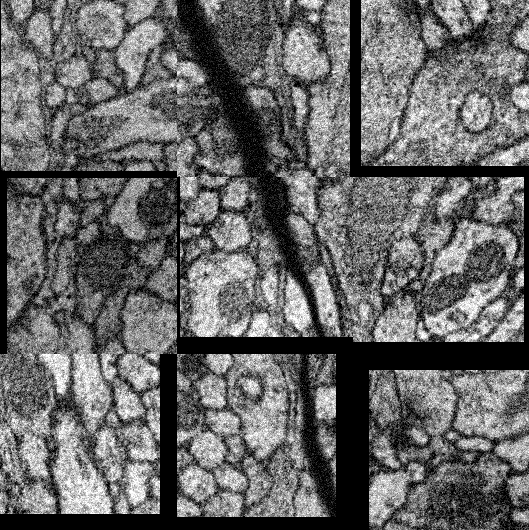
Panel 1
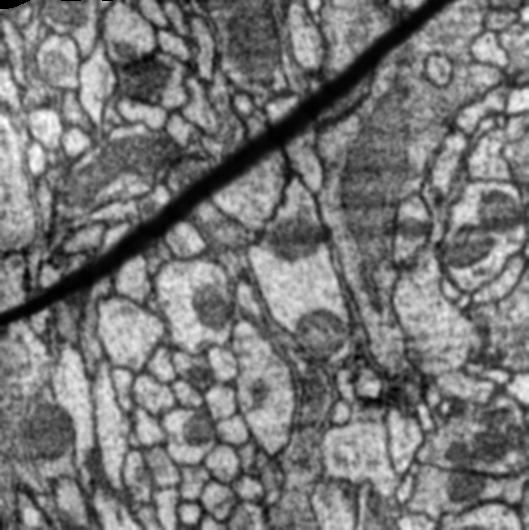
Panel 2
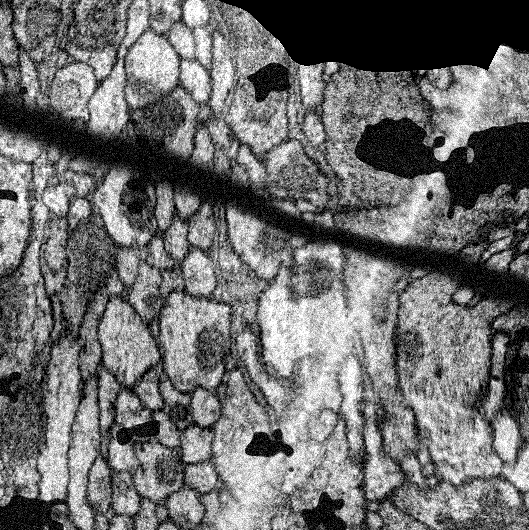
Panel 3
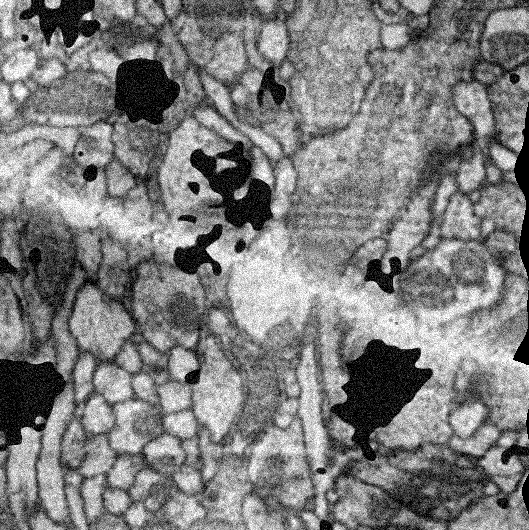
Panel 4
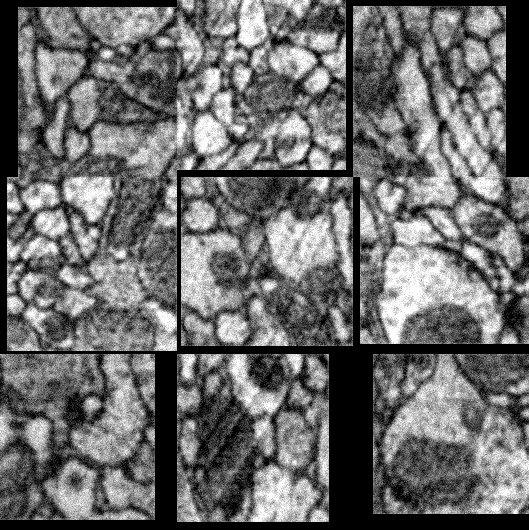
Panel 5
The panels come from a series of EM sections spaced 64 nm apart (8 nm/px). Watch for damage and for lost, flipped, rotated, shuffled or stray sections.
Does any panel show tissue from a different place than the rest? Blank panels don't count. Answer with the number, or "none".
none

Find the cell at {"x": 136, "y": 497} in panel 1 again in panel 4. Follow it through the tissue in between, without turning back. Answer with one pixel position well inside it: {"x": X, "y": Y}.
{"x": 92, "y": 488}

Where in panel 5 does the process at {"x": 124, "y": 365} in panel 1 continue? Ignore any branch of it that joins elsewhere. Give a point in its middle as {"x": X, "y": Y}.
{"x": 482, "y": 19}

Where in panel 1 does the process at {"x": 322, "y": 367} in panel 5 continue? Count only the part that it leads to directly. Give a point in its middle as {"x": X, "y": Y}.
{"x": 201, "y": 211}

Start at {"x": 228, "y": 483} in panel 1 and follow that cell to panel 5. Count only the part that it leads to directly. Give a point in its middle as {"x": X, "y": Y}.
{"x": 72, "y": 276}

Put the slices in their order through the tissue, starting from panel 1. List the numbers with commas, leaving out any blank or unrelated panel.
1, 2, 3, 4, 5

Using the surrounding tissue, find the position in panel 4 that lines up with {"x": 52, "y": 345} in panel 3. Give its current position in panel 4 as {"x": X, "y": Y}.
{"x": 25, "y": 335}

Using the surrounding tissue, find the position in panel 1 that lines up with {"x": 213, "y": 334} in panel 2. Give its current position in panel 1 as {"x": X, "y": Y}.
{"x": 233, "y": 326}

